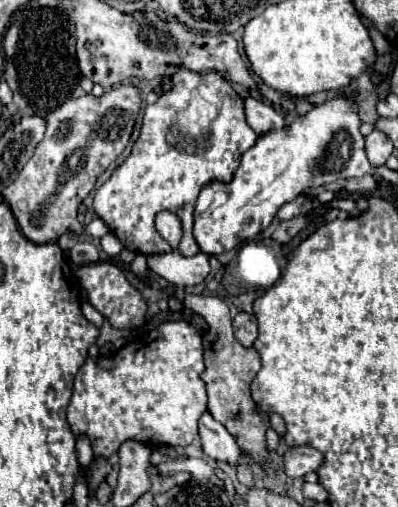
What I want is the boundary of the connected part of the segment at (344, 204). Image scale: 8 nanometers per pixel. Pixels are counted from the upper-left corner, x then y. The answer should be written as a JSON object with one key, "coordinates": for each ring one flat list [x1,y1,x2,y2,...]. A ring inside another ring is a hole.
{"coordinates":[[335,198,330,206,333,208,339,208,340,210,346,210,348,212,348,216,358,216,360,214,360,210,356,208,356,202,351,199,343,199,343,198]]}

